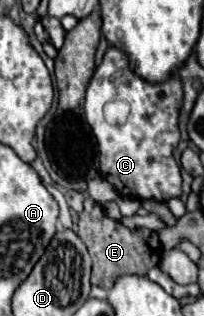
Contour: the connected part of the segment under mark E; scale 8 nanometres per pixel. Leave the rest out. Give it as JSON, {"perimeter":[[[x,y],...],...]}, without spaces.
{"perimeter":[[[79,215],[79,233],[77,233],[83,243],[89,249],[89,255],[93,259],[93,275],[91,275],[91,283],[99,285],[103,289],[111,289],[111,285],[115,283],[117,277],[121,275],[145,275],[151,267],[155,267],[159,263],[159,255],[161,255],[161,243],[155,231],[149,229],[127,229],[123,225],[119,225],[115,219],[107,217],[103,219],[103,223],[91,223],[91,219],[87,219],[87,227],[83,227],[83,215]]]}

